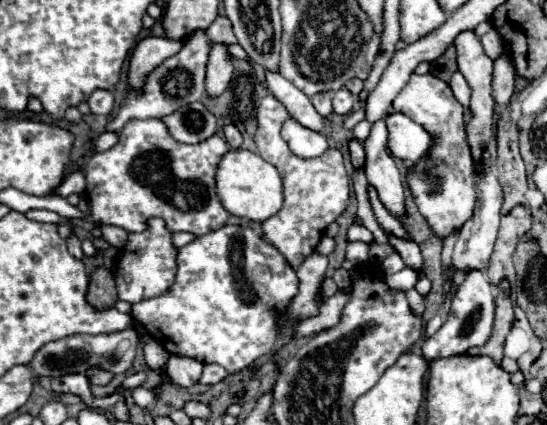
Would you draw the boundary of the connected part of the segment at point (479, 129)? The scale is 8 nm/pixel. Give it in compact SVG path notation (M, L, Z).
M474 30L460 32L456 36L454 46L458 50L458 70L464 74L472 88L472 100L470 100L470 118L466 122L466 132L468 132L468 144L472 148L472 156L478 162L484 146L488 144L488 138L494 132L494 98L492 98L492 60L484 54L484 48L480 44L480 38L474 34Z

